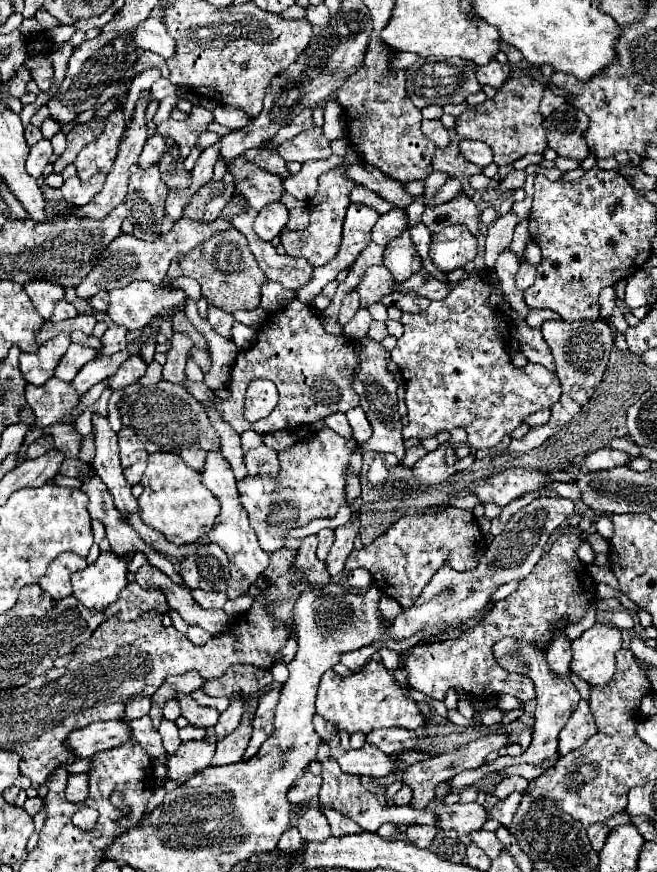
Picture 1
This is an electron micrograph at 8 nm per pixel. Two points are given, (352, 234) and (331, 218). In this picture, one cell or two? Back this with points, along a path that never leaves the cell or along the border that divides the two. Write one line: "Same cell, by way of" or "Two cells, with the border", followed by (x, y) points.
Two cells, with the border (314, 268), (325, 266), (338, 253), (338, 248), (342, 241), (343, 223), (350, 204)

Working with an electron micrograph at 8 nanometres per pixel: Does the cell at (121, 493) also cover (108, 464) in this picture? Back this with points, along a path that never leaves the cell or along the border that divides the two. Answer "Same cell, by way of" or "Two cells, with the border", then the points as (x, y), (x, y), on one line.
Same cell, by way of (114, 480)

